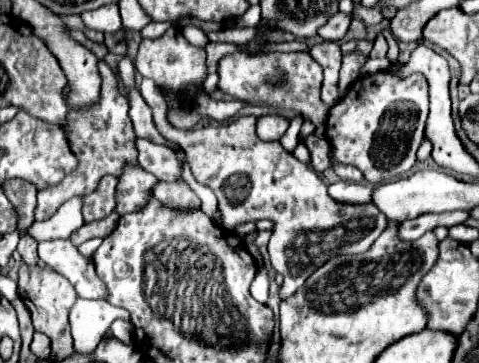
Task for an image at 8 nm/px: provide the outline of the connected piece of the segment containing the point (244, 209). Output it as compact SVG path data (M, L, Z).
M150 78L140 80L140 94L152 108L154 124L160 134L186 152L196 182L210 186L216 194L220 224L226 230L260 218L274 222L268 256L272 268L284 276L280 288L282 300L292 296L326 260L340 254L366 252L388 224L386 216L382 216L372 202L340 204L332 200L326 192L326 184L308 164L298 162L280 142L264 142L256 136L254 116L236 116L228 124L184 132L166 122L166 98Z

